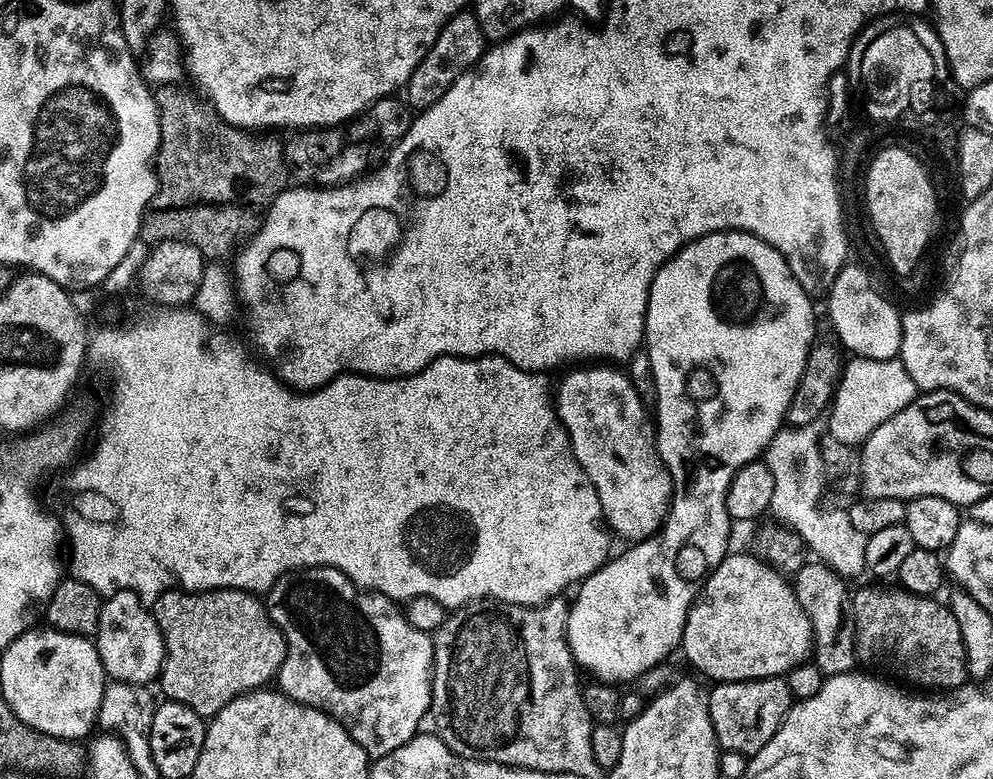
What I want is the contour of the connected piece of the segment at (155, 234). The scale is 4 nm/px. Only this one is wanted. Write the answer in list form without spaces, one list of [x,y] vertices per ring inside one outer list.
[[[200,208],[200,212],[180,210],[182,214],[172,214],[172,210],[170,210],[170,214],[149,214],[149,212],[145,212],[144,220],[140,224],[139,239],[145,240],[143,243],[148,246],[161,244],[164,240],[186,242],[198,249],[206,258],[222,258],[218,256],[224,256],[228,251],[231,253],[241,241],[251,237],[252,233],[256,231],[254,222],[261,221],[254,220],[257,216],[252,210],[242,212],[238,208],[224,208],[224,210],[212,208],[212,214],[208,214],[204,210],[210,210],[210,208]]]

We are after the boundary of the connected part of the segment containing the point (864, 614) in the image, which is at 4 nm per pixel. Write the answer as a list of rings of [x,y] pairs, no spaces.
[[[899,586],[860,588],[857,592],[855,589],[850,596],[850,607],[857,661],[873,673],[897,681],[909,680],[921,684],[924,690],[963,688],[969,675],[962,630],[958,630],[958,622],[954,622],[947,603],[938,601],[906,592]]]

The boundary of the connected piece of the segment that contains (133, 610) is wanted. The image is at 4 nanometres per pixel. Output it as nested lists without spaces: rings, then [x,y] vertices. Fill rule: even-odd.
[[[113,592],[101,603],[94,643],[102,658],[105,677],[113,681],[148,686],[164,667],[164,639],[156,617],[133,592]]]

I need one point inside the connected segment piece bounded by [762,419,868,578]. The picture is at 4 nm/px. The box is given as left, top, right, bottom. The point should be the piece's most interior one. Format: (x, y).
(793, 457)

